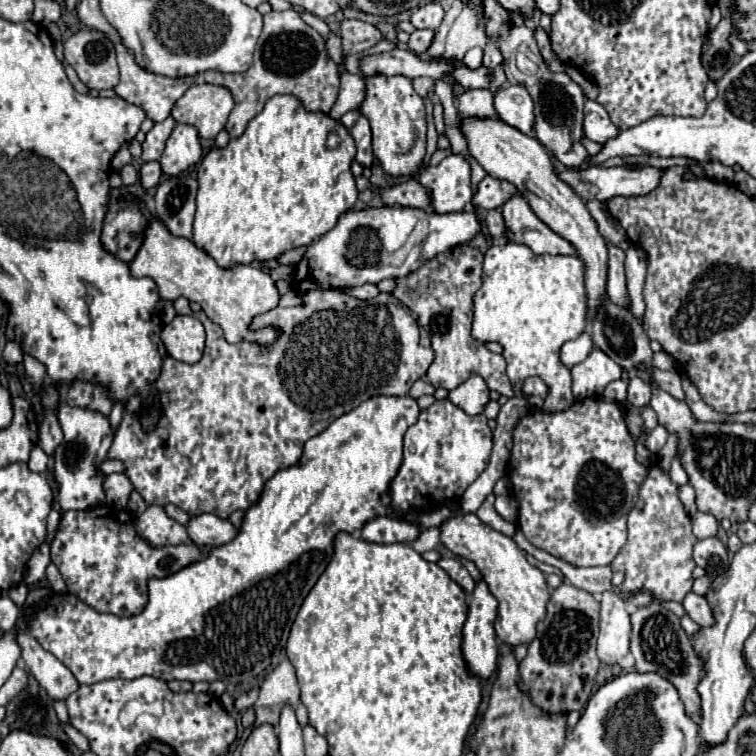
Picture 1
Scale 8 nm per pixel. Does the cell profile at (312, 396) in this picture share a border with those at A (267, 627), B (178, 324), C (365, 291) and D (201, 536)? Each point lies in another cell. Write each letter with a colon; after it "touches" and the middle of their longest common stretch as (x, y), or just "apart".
A: touches (317, 435)
B: touches (202, 350)
C: touches (358, 298)
D: touches (211, 513)

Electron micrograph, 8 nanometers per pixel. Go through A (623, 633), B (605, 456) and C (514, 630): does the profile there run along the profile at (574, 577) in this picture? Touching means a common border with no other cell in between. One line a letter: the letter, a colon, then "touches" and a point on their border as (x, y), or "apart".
A: touches (606, 591)
B: touches (555, 555)
C: touches (518, 546)

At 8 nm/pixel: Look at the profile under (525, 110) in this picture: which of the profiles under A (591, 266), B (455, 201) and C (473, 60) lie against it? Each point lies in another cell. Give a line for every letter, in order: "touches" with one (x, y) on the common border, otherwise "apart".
A: touches (512, 126)
B: apart
C: apart

